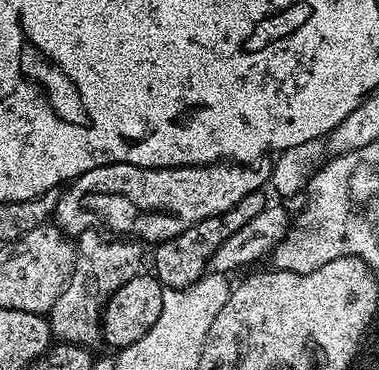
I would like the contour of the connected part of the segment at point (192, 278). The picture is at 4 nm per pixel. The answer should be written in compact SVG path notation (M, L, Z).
M264 191L247 194L247 198L242 198L239 202L239 206L235 206L223 214L203 218L203 222L195 222L195 226L191 226L191 230L183 230L183 234L179 234L175 238L160 241L154 247L157 249L153 252L151 272L157 277L162 288L189 287L204 276L209 268L209 259L213 257L215 250L219 250L219 246L223 246L223 242L227 242L227 238L231 238L231 234L235 234L235 230L247 226L247 222L251 222L251 218L255 218L255 214L263 214L263 210L267 206L265 195Z

